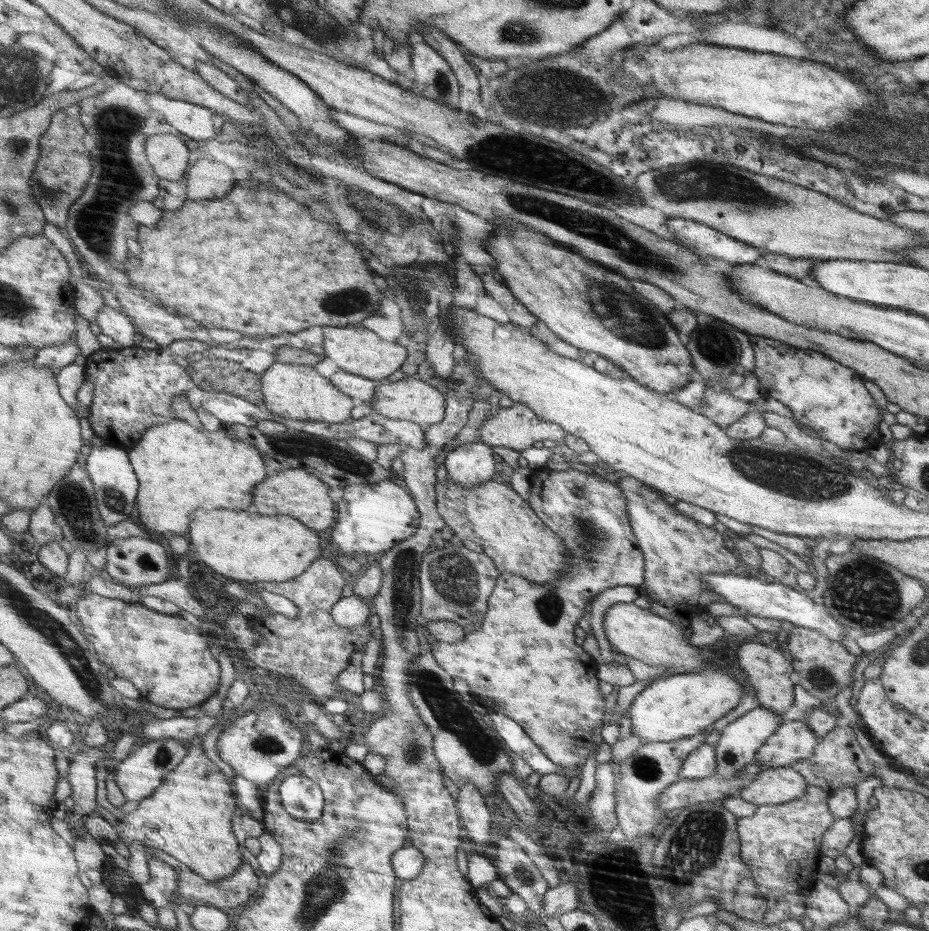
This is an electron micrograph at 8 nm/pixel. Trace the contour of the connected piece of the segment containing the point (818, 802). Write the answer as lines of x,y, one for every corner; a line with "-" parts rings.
808,785
807,792
796,801
782,805
761,805
752,817
737,820
737,833
742,834
742,858
750,862
750,872
758,885
764,886
763,898
772,900
778,896
785,896
791,892
806,893
814,887
814,864
818,858
818,846
822,842
823,834
836,820
828,809
830,793
818,786

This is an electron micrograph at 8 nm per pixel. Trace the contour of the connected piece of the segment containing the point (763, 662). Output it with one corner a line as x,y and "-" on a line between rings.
750,640
739,646
736,658
738,658
740,670
746,674
750,686
756,690
758,705
773,710
776,714
784,714
795,701
795,694
793,693
795,685
790,680
790,674
794,672
792,663
782,655
782,648
776,649

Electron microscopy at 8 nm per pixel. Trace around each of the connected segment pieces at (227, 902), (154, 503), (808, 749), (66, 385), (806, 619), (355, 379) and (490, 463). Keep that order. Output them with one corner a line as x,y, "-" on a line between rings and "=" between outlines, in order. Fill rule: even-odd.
145,847
144,849
147,854
159,856
159,858
164,860
166,864
170,864
170,867
176,871
176,875
178,875
178,883
176,885
179,888
180,896
186,900
186,903
191,905
214,905
228,914
239,904
249,904
251,901
254,901
261,888
258,878
248,861
242,864
242,867
236,870
236,873
230,875
230,877
226,877
226,879
218,882
210,882
202,878
202,876
195,874
188,866
182,864
171,854
166,854
163,850
152,849
151,847
=
180,419
171,420
166,424
155,424
144,434
137,445
129,452
129,459
140,479
140,489
136,504
139,522
150,532
182,535
188,530
188,516
194,510
247,510
253,502
253,490
265,480
266,465
260,457
258,449
249,442
230,438
225,428
218,430
202,430
192,427
=
806,720
784,721
757,751
755,760
765,769
787,767
814,754
819,742
=
80,353
68,366
60,369
56,379
61,398
69,404
70,408
78,410
78,414
89,420
89,408
80,405
77,398
78,390
85,380
85,359
86,357
=
708,573
701,576
701,587
709,588
712,592
719,594
723,602
732,604
742,613
762,618
774,617
779,621
790,621
794,625
817,630
820,634
838,642
841,642
844,634
849,631
847,626
842,626
827,613
825,606
818,605
805,594
801,594
792,582
764,581
744,574
=
342,369
331,375
329,381
338,391
349,395
351,398
358,399
360,403
367,404
375,400
378,386
382,383
378,380
370,380
=
477,441
468,445
456,446
446,455
443,465
447,470
447,476
453,482
465,488
472,488
481,482
490,480
498,469
492,457
493,454
490,444

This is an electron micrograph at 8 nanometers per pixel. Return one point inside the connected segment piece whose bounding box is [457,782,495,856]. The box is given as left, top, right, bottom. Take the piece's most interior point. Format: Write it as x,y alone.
476,818

